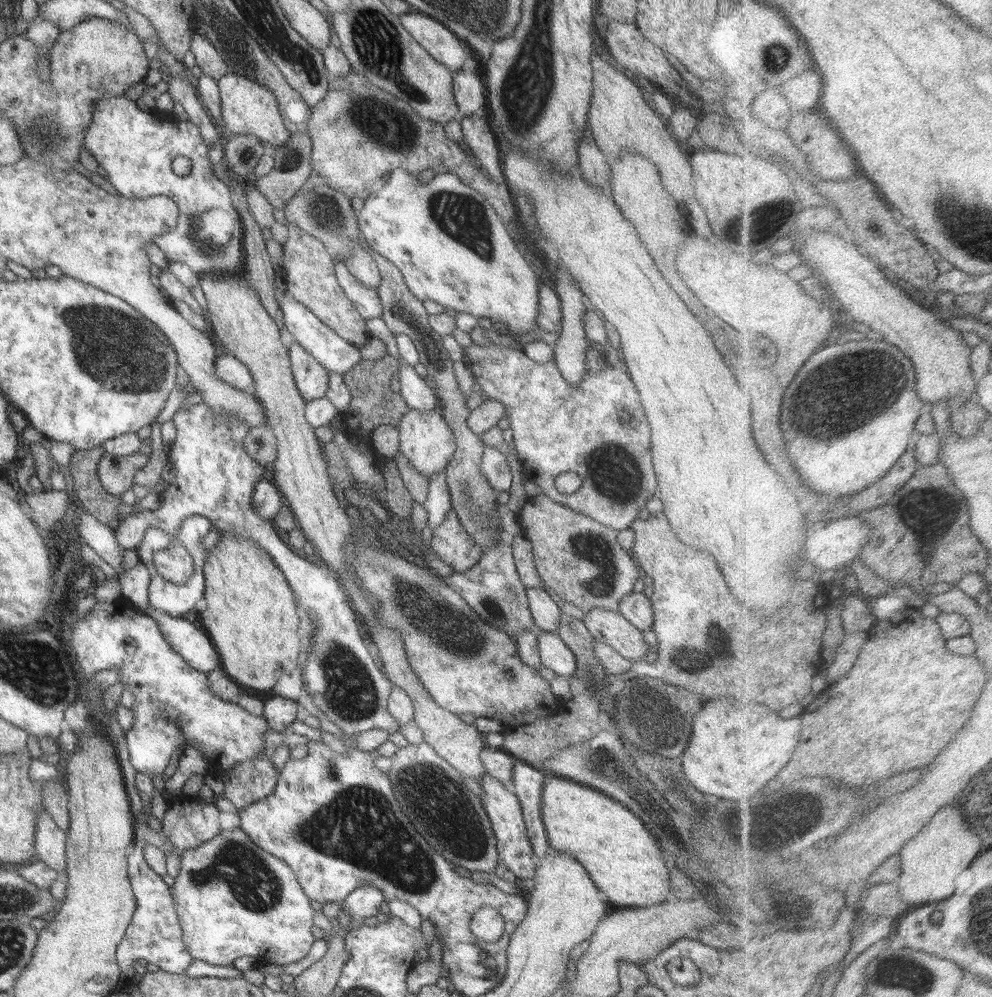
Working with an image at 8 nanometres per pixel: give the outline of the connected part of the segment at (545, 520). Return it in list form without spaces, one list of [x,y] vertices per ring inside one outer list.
[[[534,496],[517,513],[522,534],[532,543],[536,571],[546,588],[554,590],[564,600],[572,602],[584,613],[592,608],[603,608],[619,612],[619,602],[634,591],[634,582],[642,575],[642,569],[634,560],[631,550],[618,543],[618,531],[614,530],[574,509],[562,506],[543,496]]]

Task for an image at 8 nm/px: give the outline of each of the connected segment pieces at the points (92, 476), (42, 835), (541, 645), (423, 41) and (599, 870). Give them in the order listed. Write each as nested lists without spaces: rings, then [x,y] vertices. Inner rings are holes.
[[[101,446],[90,450],[75,449],[67,469],[74,480],[78,502],[98,521],[110,526],[111,521],[121,520],[118,505],[122,502],[120,496],[110,495],[98,478],[98,463],[104,453]]]
[[[42,810],[36,820],[37,833],[35,837],[35,855],[49,868],[66,878],[66,840],[67,833],[60,829],[55,820]]]
[[[541,631],[536,638],[542,665],[553,670],[557,676],[574,677],[576,672],[576,655],[557,633]]]
[[[402,14],[401,26],[416,39],[428,54],[451,71],[461,70],[468,56],[466,43],[446,26],[424,14]]]
[[[547,776],[546,782],[544,782],[544,788],[542,788],[540,801],[542,801],[542,812],[540,812],[542,813],[542,823],[544,823],[546,833],[548,834],[548,843],[550,844],[551,850],[570,854],[579,864],[582,864],[582,867],[588,872],[588,875],[592,877],[594,885],[602,892],[606,893],[608,904],[610,903],[620,909],[634,907],[644,908],[673,899],[670,892],[670,886],[672,886],[672,884],[670,884],[670,878],[674,875],[674,872],[668,874],[670,868],[666,866],[667,860],[664,860],[664,858],[667,857],[666,853],[661,849],[658,840],[650,834],[650,830],[642,824],[642,820],[633,812],[630,812],[621,802],[615,801],[606,793],[602,793],[592,787],[574,782],[574,780],[568,780],[568,778],[558,778],[558,776],[552,776],[552,778],[548,778]]]

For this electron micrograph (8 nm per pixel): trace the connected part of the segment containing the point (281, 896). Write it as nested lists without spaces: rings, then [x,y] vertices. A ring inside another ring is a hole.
[[[239,827],[234,831],[221,832],[216,839],[210,840],[202,844],[199,848],[190,851],[184,851],[181,855],[181,870],[176,882],[170,888],[171,896],[175,905],[175,910],[180,920],[180,928],[182,928],[182,940],[186,949],[196,960],[204,960],[214,966],[233,966],[234,960],[241,956],[254,956],[261,960],[270,959],[271,962],[278,965],[289,965],[296,963],[308,954],[312,944],[314,944],[314,936],[312,935],[312,926],[314,926],[314,910],[310,904],[311,899],[304,893],[304,890],[297,880],[296,874],[276,856],[270,855],[269,852],[262,851],[256,844],[250,841],[250,838]]]

